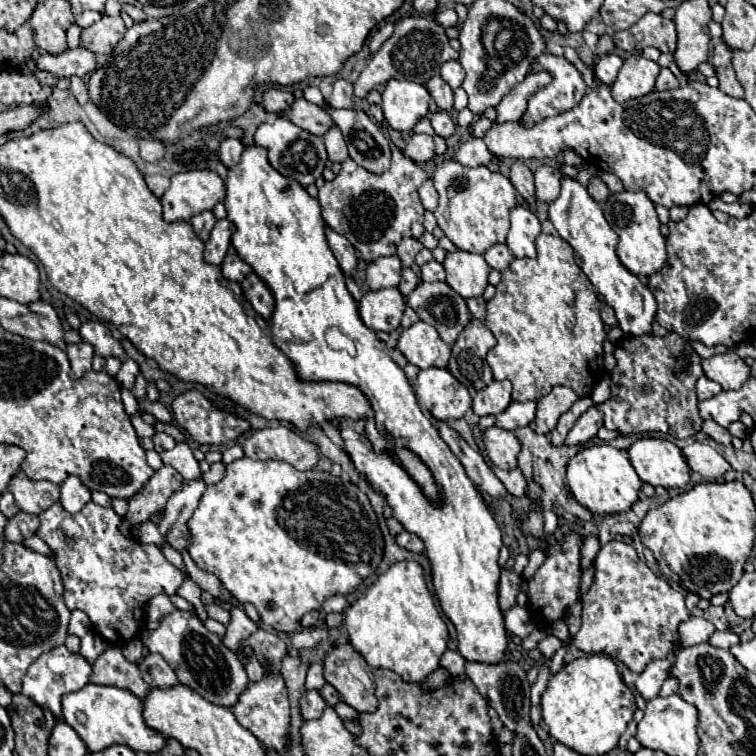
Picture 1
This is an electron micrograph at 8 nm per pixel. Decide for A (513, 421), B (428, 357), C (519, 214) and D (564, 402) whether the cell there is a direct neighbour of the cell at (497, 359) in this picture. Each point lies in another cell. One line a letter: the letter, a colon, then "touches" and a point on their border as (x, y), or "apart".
A: touches (524, 401)
B: apart
C: touches (535, 250)
D: touches (562, 385)

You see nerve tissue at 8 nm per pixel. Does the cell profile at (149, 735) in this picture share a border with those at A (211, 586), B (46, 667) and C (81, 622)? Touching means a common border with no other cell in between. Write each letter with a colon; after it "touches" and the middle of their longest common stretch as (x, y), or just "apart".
A: apart
B: touches (67, 693)
C: apart

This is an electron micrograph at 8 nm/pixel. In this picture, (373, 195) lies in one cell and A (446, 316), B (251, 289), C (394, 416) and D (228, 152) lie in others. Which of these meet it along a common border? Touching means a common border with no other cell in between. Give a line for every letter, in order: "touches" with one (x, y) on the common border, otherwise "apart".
A: apart
B: apart
C: touches (321, 211)
D: apart

